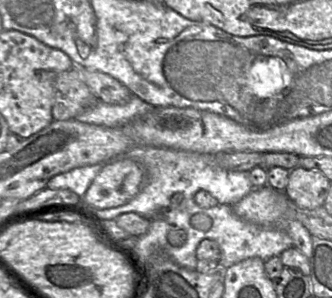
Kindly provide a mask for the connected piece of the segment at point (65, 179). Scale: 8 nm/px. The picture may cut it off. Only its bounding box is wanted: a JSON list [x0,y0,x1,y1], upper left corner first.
[46,163,106,198]

